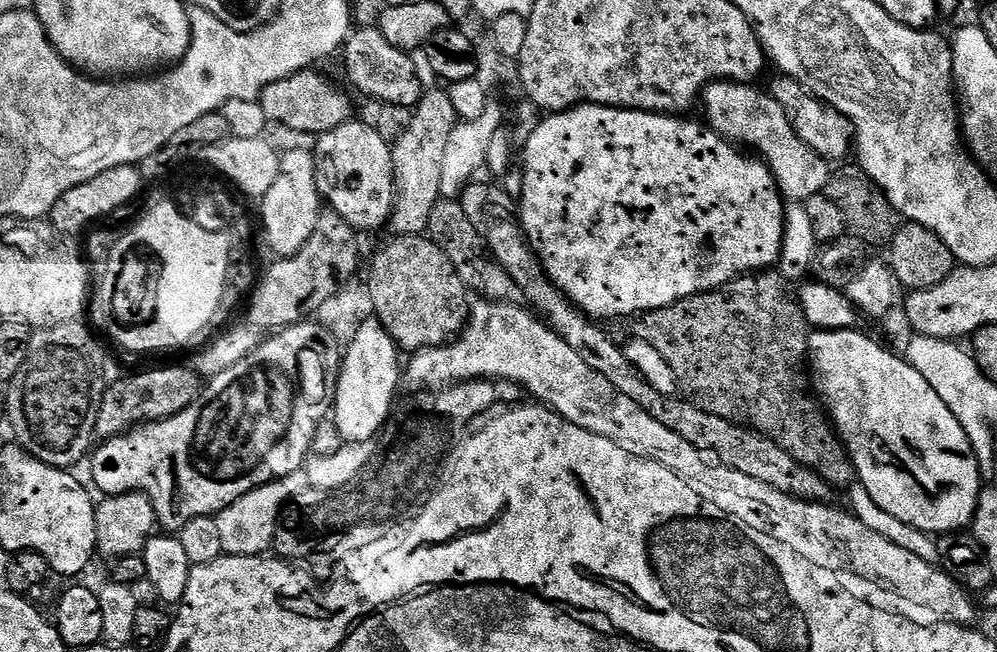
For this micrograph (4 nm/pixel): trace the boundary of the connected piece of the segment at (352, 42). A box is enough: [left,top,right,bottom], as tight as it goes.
[343,27,426,110]

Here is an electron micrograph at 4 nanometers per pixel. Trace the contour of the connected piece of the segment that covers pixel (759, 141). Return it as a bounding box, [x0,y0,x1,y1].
[702,80,830,202]

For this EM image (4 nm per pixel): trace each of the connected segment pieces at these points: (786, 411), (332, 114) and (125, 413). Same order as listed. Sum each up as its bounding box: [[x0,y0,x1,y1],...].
[[636,270,857,490],[259,70,353,137],[97,368,202,441]]

